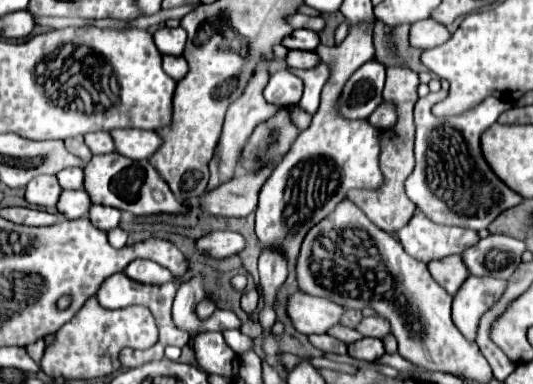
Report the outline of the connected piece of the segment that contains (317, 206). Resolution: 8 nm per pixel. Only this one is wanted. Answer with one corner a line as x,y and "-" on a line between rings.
351,25
349,35
335,47
319,45
315,53
329,67
329,79
321,91
321,105
313,115
311,127
301,131
289,153
275,165
271,177
265,181
259,193
255,233
263,249
279,249
287,257
287,265
295,269
303,237
335,211
339,201
345,199
351,189
379,189
383,185
383,173
379,169
381,131
367,119
347,119
339,111
339,97
343,85
349,81
363,63
373,57
371,29
365,25

